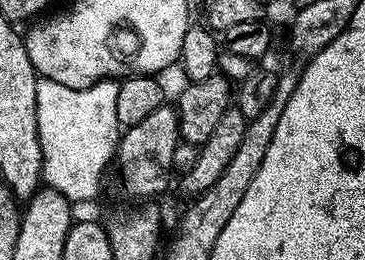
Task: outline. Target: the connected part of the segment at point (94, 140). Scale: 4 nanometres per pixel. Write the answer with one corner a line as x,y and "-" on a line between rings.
102,79
98,86
82,91
59,85
59,81
37,80
37,128
43,149
43,183
46,188
57,191
69,200
70,204
89,203
101,191
101,174
108,163
110,166
123,134
119,117
115,117
118,98
119,82
111,79

